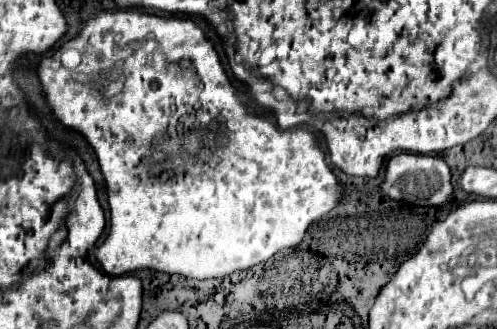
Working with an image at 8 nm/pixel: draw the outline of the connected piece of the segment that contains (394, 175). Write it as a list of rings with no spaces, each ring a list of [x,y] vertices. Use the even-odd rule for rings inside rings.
[[[395,154],[389,158],[385,182],[381,184],[381,192],[391,196],[393,200],[403,200],[409,204],[423,204],[423,206],[441,206],[453,194],[451,184],[451,168],[439,156],[425,156],[425,154]]]

